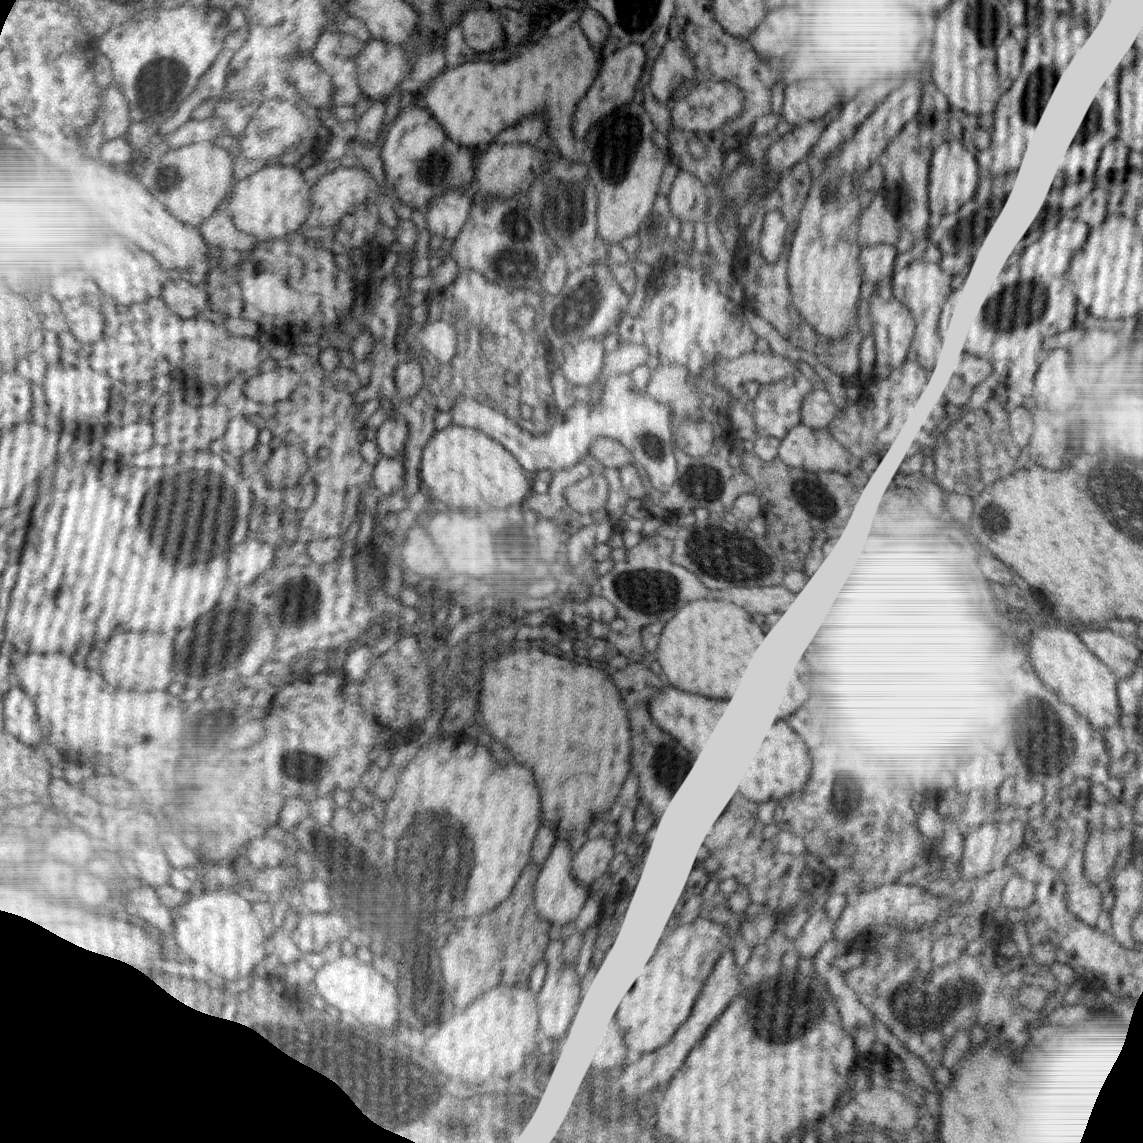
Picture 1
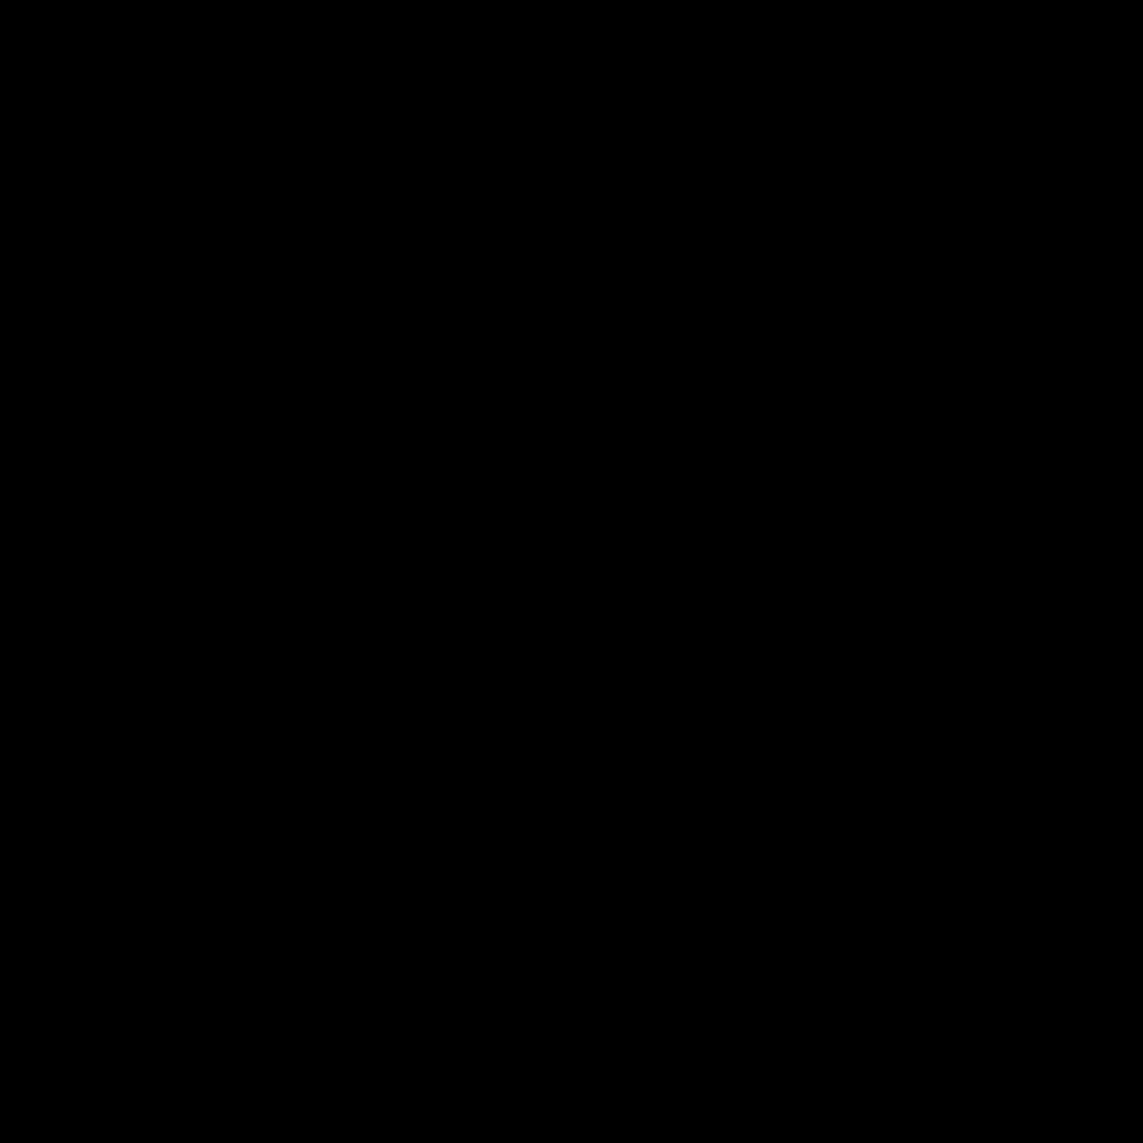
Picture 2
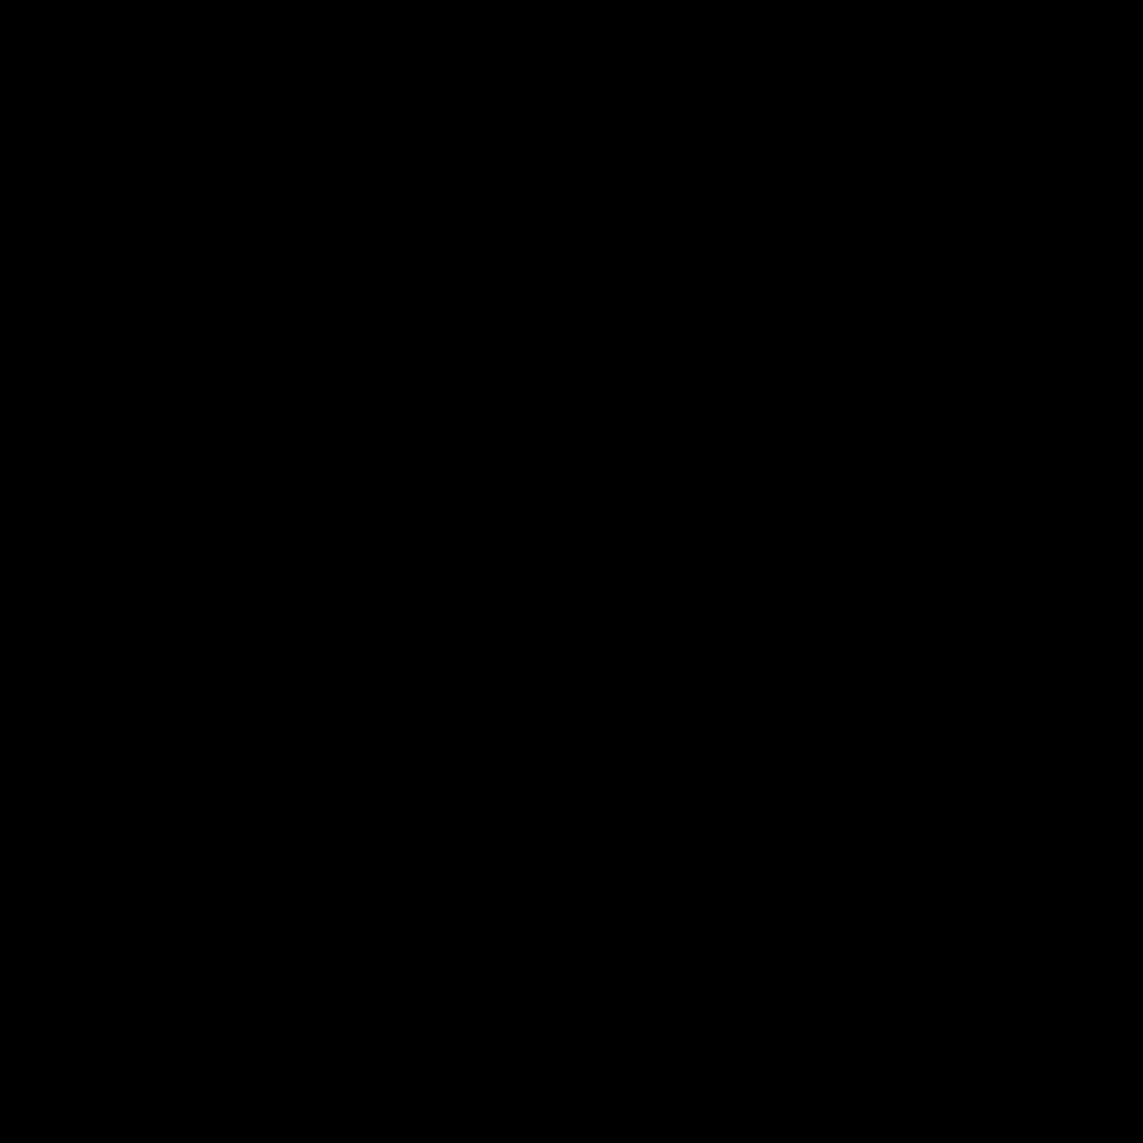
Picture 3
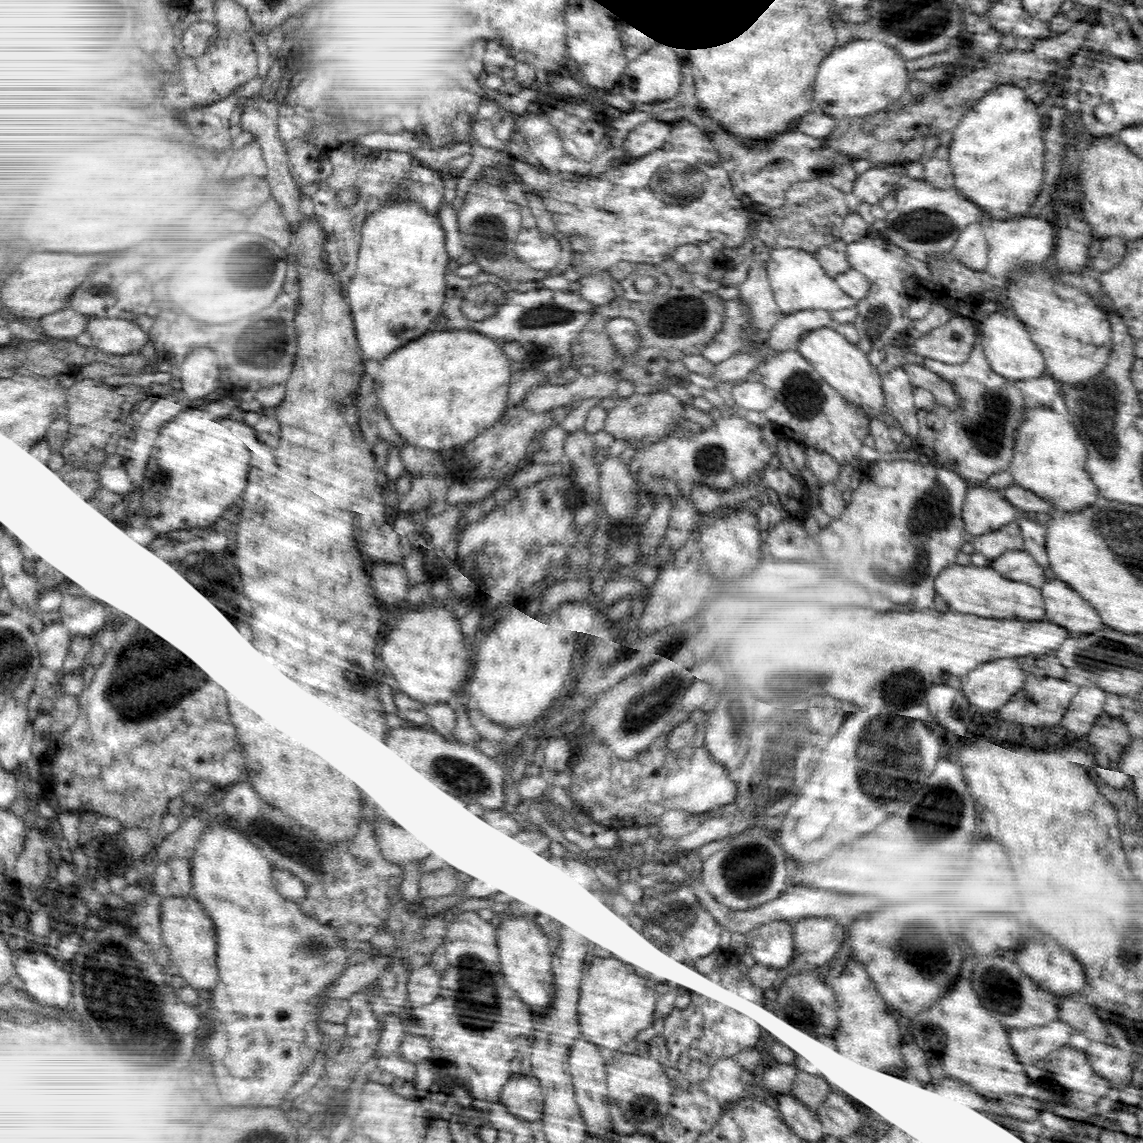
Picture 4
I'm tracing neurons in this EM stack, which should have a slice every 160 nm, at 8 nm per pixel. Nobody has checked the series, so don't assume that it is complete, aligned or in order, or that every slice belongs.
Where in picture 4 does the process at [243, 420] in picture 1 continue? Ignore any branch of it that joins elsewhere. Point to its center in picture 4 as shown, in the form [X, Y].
[424, 982]

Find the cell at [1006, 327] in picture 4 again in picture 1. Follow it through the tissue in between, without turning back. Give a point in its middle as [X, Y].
[953, 178]

